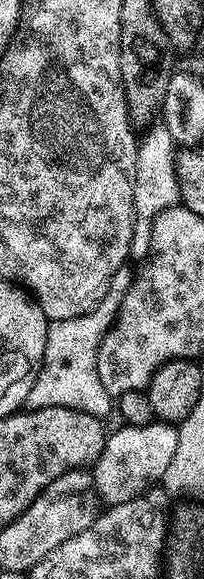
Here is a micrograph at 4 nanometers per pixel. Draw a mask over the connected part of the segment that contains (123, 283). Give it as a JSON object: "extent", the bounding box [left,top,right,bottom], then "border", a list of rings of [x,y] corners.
{"extent":[27,265,132,419],"border":[[[127,265],[117,267],[117,275],[113,275],[105,295],[92,305],[90,311],[73,319],[61,319],[48,324],[49,351],[43,357],[43,365],[27,396],[27,409],[69,407],[100,419],[107,419],[113,413],[113,398],[105,391],[101,375],[97,375],[97,355],[103,336],[119,316],[119,308],[125,299],[125,291],[129,291],[132,276],[132,270]]]}

